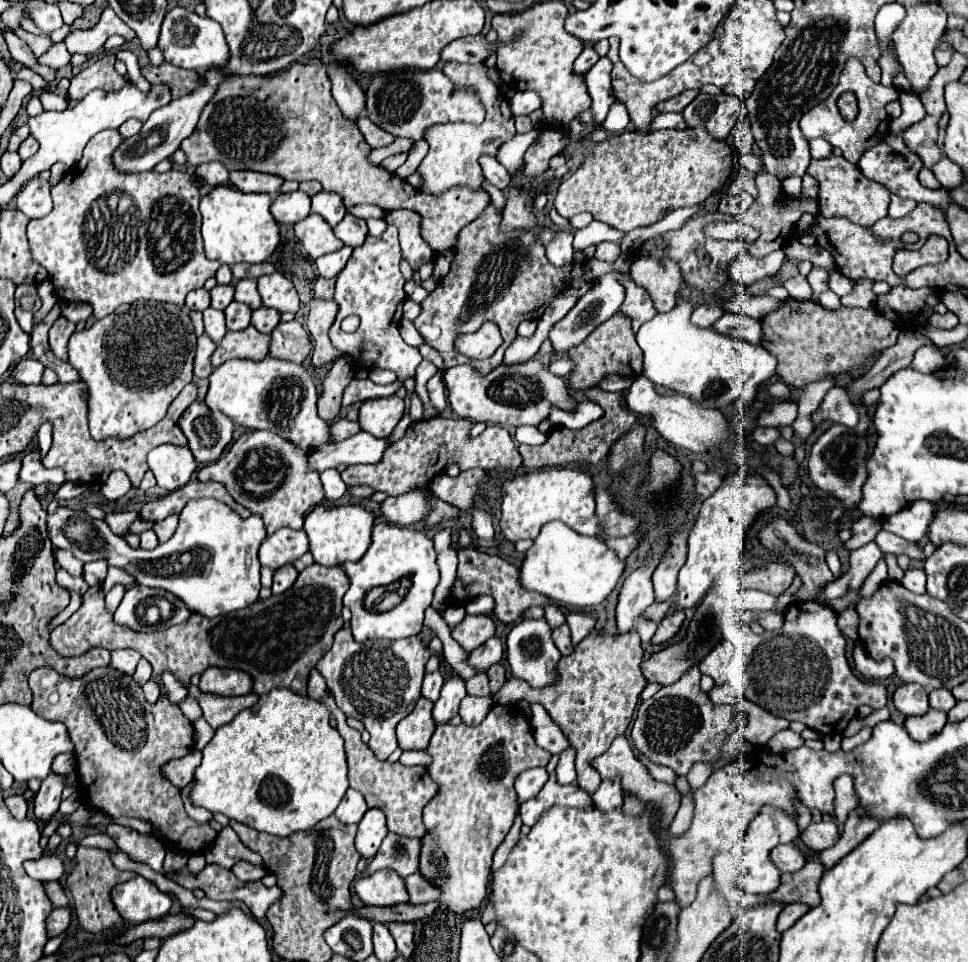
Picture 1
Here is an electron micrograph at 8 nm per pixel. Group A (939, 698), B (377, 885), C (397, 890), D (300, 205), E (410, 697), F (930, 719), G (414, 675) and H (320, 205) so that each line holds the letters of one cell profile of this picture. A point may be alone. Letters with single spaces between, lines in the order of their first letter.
A
B C
D
E G
F
H

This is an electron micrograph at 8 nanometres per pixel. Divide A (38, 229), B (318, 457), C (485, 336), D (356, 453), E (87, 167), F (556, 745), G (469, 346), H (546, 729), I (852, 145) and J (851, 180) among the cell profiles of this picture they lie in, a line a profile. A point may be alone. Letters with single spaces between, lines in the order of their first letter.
A E
B D
C G
F H
I
J

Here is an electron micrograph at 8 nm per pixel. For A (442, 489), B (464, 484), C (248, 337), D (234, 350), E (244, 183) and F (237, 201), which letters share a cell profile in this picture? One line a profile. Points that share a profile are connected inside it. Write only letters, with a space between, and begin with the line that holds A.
A B
C D
E
F

